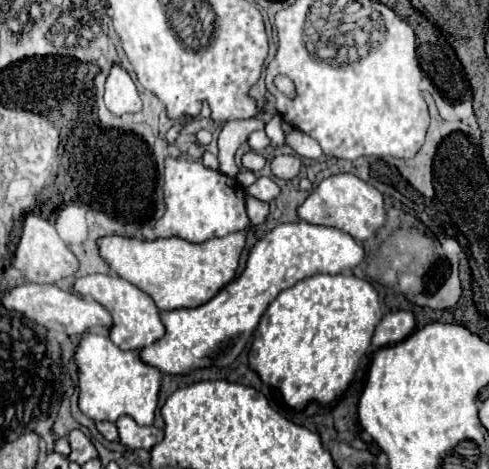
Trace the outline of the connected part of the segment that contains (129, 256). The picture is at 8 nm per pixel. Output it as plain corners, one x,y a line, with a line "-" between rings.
246,196
246,204
250,204
250,226
246,230
228,234
224,238
212,238
202,244
190,244
182,238
158,238
154,242
146,242
136,238
108,236
98,240
100,254
110,264
112,272
132,282
148,296
152,296
152,300
160,310
168,312
178,308
202,306
236,278
240,254
246,244
246,234
254,226
266,222
270,214
268,202

